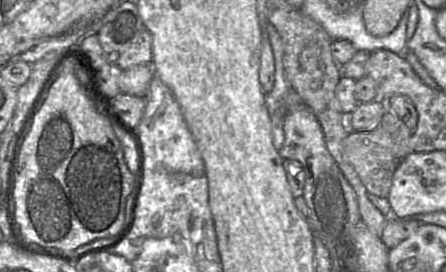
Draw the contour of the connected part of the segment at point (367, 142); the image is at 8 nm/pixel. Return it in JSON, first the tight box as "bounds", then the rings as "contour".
{"bounds":[343,110,415,197],"contour":[[[390,110],[371,128],[351,131],[343,140],[343,160],[352,165],[367,192],[379,197],[389,195],[397,167],[412,152],[415,152],[412,148],[412,132]]]}

